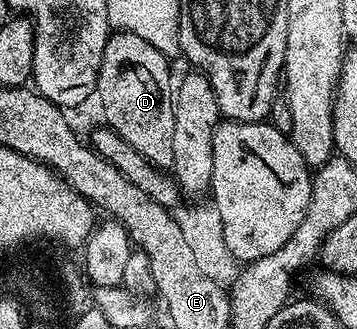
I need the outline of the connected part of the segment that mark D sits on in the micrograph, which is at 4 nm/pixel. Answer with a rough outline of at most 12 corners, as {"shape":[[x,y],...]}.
{"shape":[[115,31],[100,58],[105,123],[170,170],[171,61]]}

